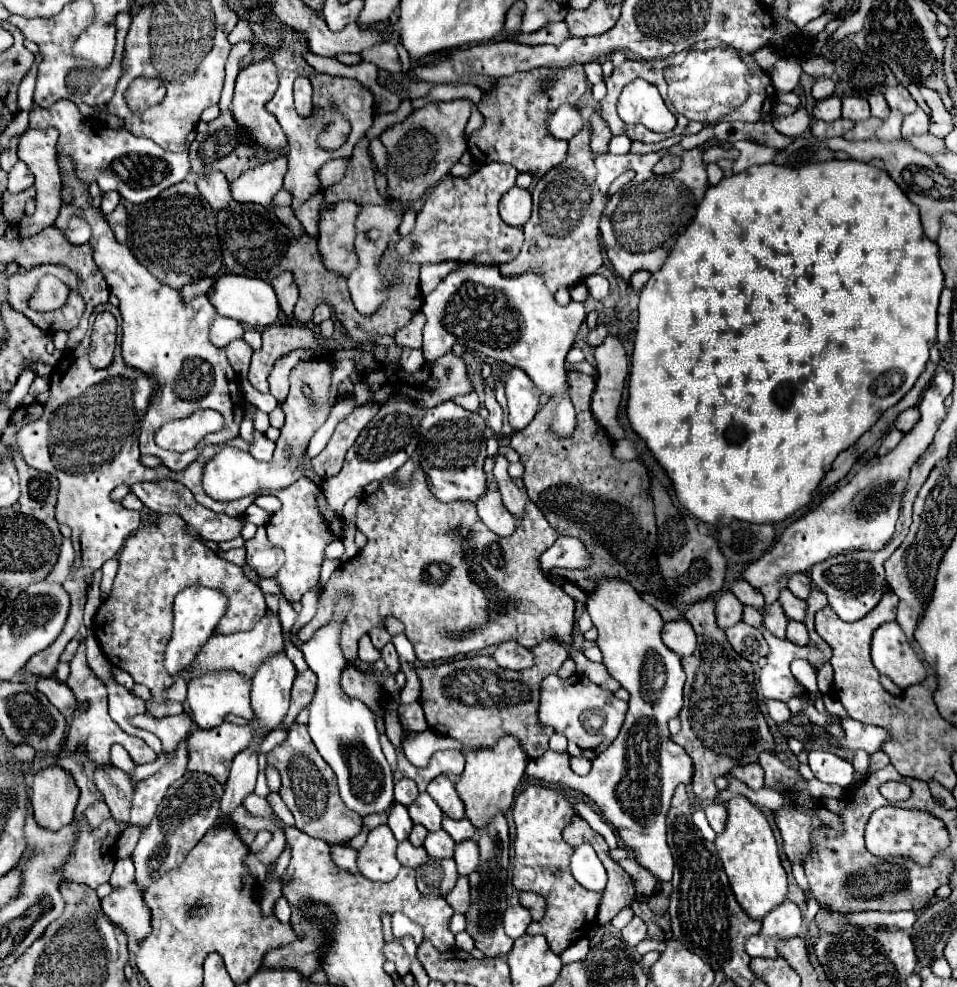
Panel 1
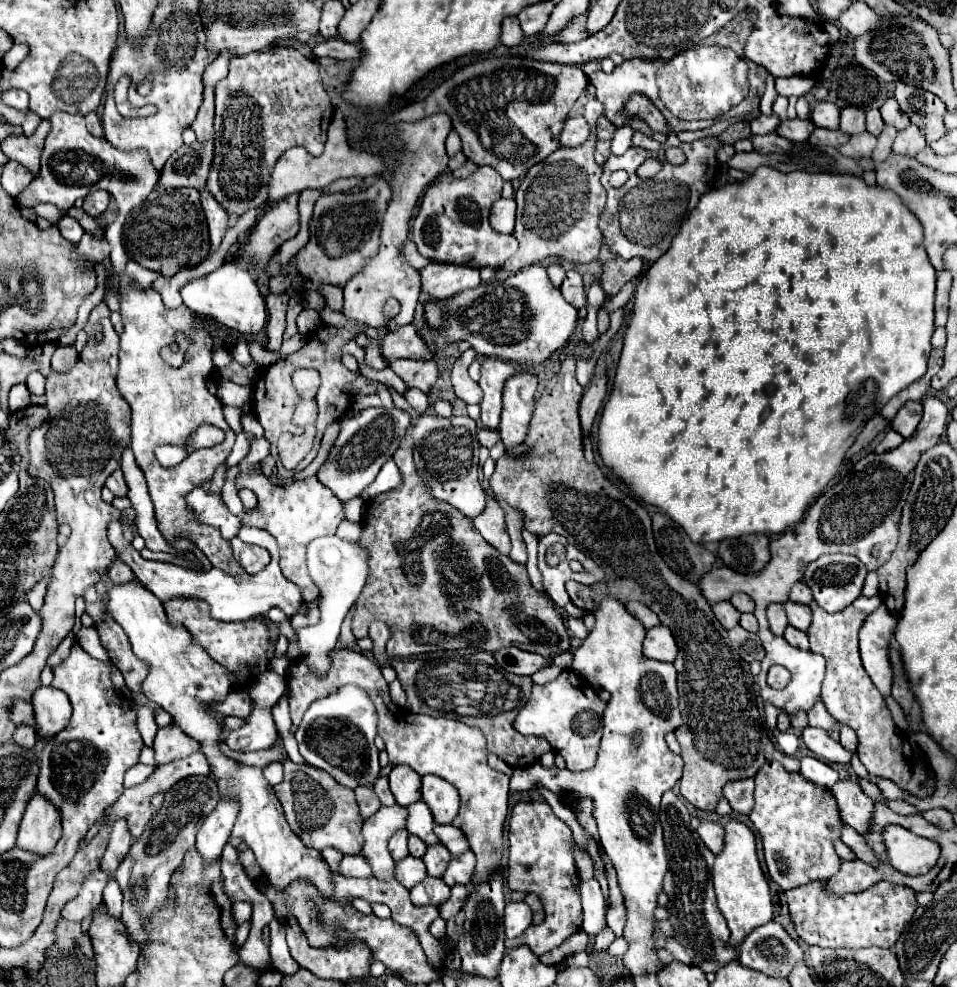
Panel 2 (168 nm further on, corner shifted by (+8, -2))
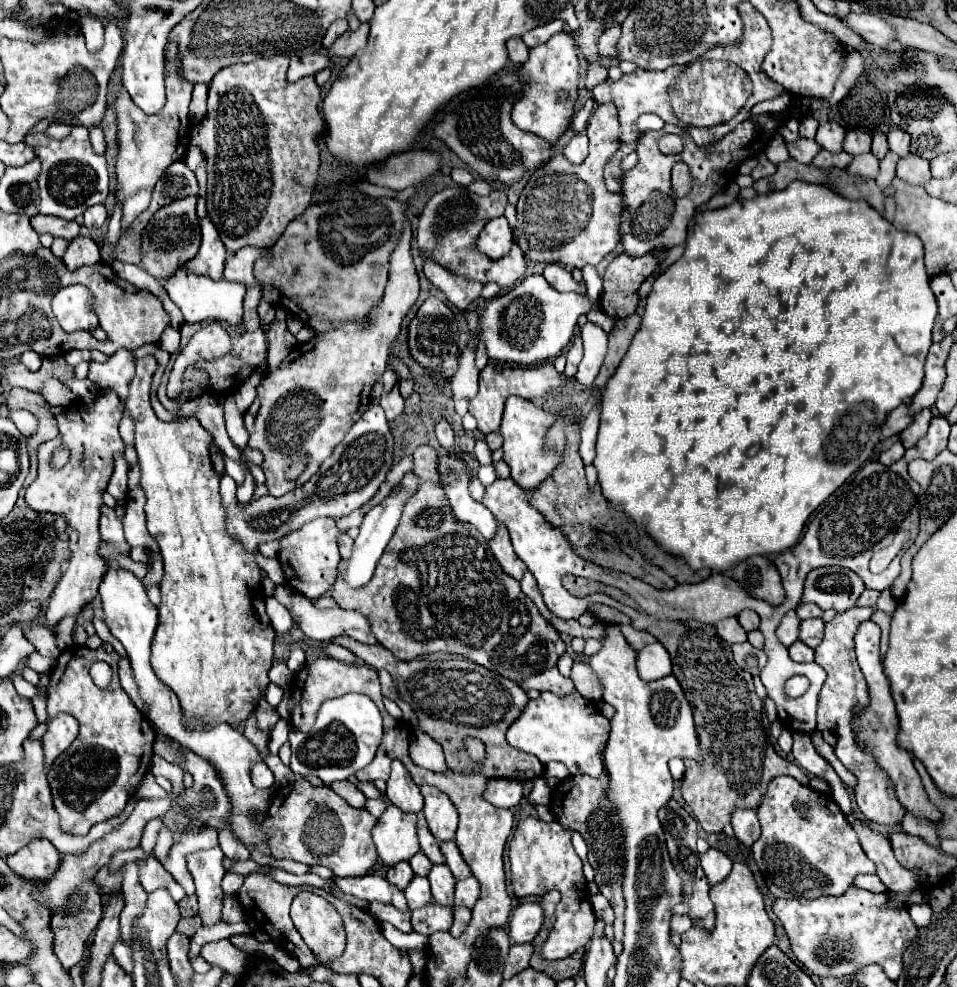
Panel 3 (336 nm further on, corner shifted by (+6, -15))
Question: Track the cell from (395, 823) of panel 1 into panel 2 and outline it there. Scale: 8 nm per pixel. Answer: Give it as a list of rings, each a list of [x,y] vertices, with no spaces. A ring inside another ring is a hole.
[[[397,831],[397,835],[391,837],[389,853],[391,853],[393,861],[401,861],[401,859],[405,859],[409,855],[409,851],[407,851],[407,835],[409,835],[407,831]]]

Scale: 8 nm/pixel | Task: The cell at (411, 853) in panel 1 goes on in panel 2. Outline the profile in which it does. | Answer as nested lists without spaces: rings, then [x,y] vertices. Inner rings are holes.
[[[409,855],[397,863],[397,875],[395,877],[405,889],[413,889],[417,883],[421,883],[425,879],[425,875],[427,875],[427,869],[425,869],[423,859]]]

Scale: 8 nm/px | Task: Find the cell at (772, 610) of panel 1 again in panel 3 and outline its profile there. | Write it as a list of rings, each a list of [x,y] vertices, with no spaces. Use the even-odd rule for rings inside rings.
[[[791,610],[783,616],[783,620],[777,628],[777,638],[783,646],[791,646],[795,640],[799,640],[799,624],[801,624],[801,620],[797,618],[795,610]]]

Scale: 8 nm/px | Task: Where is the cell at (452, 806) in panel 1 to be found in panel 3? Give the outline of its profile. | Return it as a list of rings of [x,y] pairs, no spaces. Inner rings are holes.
[[[421,786],[421,794],[425,798],[425,808],[423,814],[427,818],[431,834],[439,840],[453,840],[457,832],[457,822],[459,816],[455,812],[455,804],[451,802],[445,792],[437,790],[435,786]]]

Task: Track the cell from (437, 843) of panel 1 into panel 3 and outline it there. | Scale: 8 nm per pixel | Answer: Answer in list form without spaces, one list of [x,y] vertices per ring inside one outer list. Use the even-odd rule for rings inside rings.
[[[435,864],[429,872],[431,892],[433,900],[445,906],[453,906],[453,888],[455,888],[455,876],[451,876],[451,870],[445,864]]]

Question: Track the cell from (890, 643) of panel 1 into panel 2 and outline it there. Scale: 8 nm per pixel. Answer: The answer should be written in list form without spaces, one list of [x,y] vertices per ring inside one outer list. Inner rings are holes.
[[[881,603],[873,613],[867,615],[861,631],[859,631],[859,651],[861,661],[869,677],[881,695],[891,695],[893,673],[887,657],[887,647],[893,637],[893,629],[897,625],[897,617]]]

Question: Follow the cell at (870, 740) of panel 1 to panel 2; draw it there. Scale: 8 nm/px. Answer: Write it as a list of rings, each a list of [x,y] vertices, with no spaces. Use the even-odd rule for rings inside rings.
[[[805,727],[803,729],[803,743],[809,751],[815,753],[819,759],[827,759],[827,763],[837,763],[845,765],[851,759],[851,753],[841,747],[839,741],[833,741],[827,731],[815,729],[815,727]]]

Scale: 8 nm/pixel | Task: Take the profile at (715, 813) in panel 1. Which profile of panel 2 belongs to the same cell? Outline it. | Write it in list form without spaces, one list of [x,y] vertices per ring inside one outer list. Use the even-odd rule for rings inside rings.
[[[701,821],[697,833],[699,833],[699,837],[703,839],[703,843],[707,845],[707,849],[711,853],[715,853],[715,855],[721,853],[721,849],[723,849],[723,833],[725,833],[723,827],[721,827],[721,823]]]

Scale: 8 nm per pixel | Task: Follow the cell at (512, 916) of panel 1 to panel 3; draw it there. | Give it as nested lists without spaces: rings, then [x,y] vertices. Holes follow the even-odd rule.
[[[527,902],[527,904],[519,904],[507,924],[507,932],[513,944],[521,944],[521,942],[531,942],[539,928],[543,924],[543,910],[539,904],[535,902]]]

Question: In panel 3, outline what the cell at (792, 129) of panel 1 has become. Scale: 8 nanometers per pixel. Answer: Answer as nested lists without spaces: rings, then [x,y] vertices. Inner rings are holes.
[[[799,138],[791,144],[787,144],[787,150],[791,154],[791,158],[795,158],[801,164],[811,164],[811,160],[815,158],[815,154],[819,152],[819,144],[815,140],[809,138]]]

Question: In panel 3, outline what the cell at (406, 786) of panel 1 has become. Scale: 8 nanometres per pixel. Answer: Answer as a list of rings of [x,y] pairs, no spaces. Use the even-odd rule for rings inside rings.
[[[395,760],[391,764],[391,778],[387,780],[387,792],[385,792],[387,800],[397,806],[403,812],[421,812],[423,810],[423,796],[419,786],[411,780],[411,776],[407,774],[405,766]]]

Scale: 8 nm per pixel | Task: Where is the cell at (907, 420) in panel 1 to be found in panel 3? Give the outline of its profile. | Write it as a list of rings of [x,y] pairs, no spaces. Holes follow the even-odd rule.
[[[921,410],[919,414],[913,416],[913,422],[899,434],[901,444],[903,444],[905,448],[915,446],[915,442],[917,442],[921,436],[925,436],[925,432],[927,432],[927,428],[929,428],[931,416],[933,416],[931,410]]]

